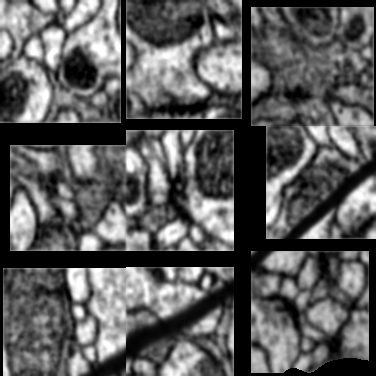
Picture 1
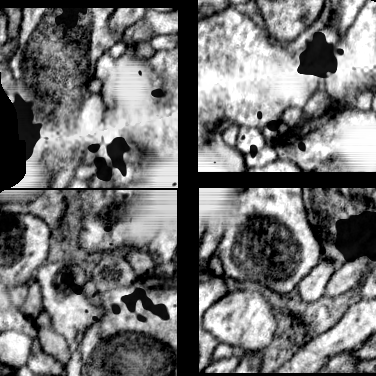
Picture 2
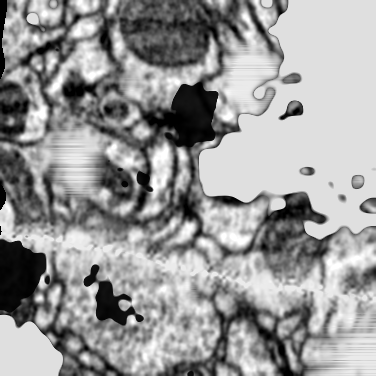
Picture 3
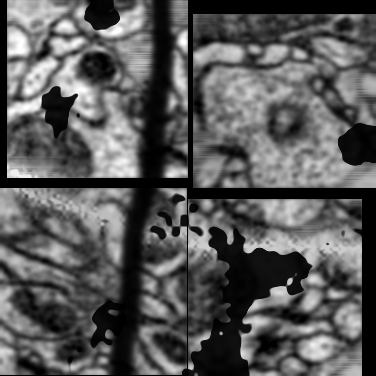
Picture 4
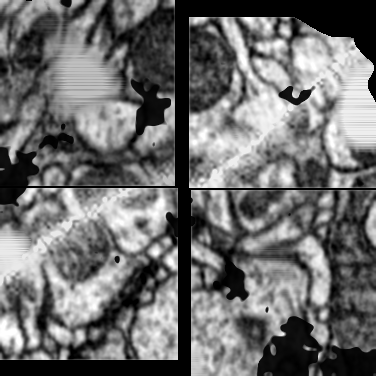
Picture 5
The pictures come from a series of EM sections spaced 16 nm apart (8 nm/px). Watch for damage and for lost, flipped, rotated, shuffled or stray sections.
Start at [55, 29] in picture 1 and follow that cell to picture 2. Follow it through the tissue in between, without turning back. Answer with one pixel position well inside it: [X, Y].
[32, 306]

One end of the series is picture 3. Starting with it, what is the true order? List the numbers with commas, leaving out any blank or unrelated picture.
3, 2, 5, 4, 1

